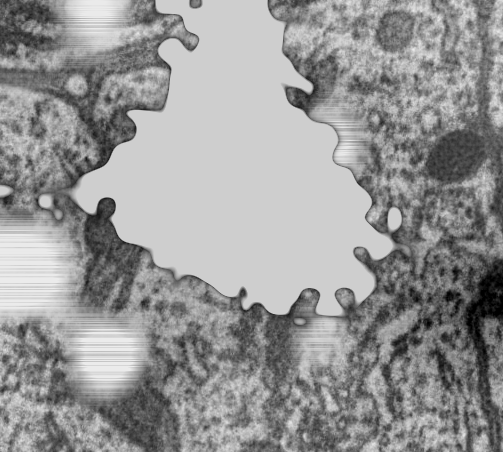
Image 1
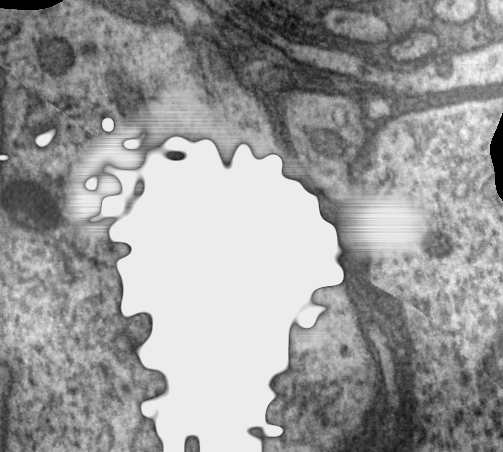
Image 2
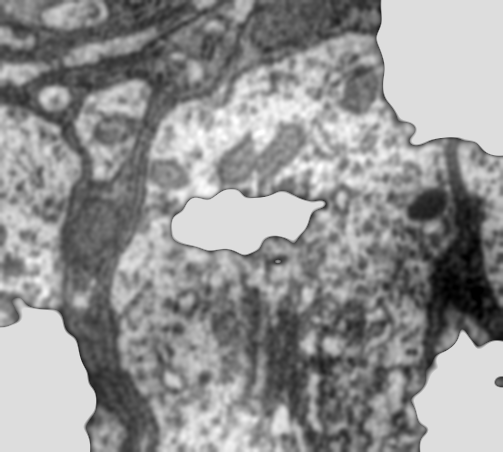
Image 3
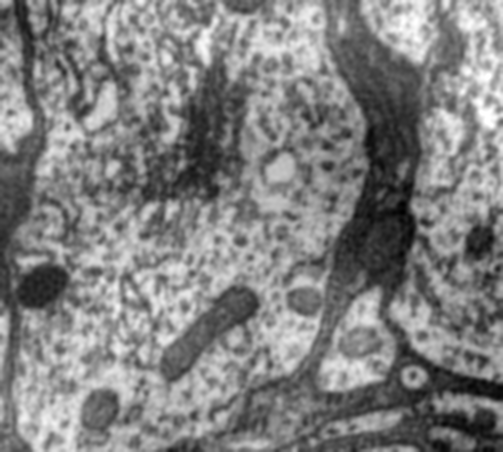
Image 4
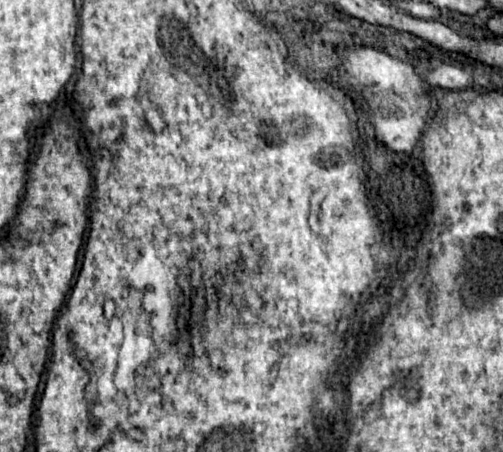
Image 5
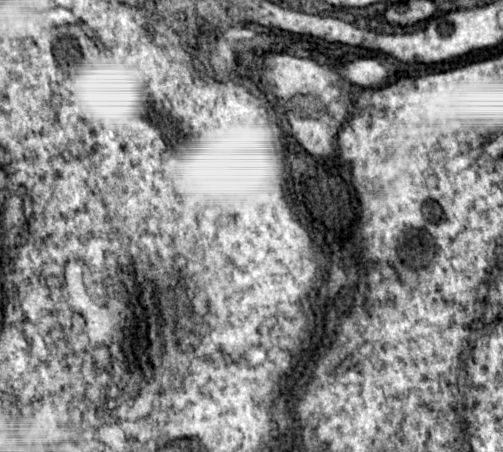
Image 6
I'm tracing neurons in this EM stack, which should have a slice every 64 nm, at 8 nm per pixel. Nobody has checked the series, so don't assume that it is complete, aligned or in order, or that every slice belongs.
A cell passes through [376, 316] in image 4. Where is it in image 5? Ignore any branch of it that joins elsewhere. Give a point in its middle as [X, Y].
[392, 94]

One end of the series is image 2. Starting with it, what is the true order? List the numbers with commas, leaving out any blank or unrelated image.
2, 1, 4, 3, 6, 5

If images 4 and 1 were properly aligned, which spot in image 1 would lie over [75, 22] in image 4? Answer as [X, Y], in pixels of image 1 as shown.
[436, 421]

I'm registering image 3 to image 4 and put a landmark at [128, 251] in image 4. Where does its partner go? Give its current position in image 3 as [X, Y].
[342, 243]

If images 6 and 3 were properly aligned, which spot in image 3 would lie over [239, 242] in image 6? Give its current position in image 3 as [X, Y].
[188, 264]

